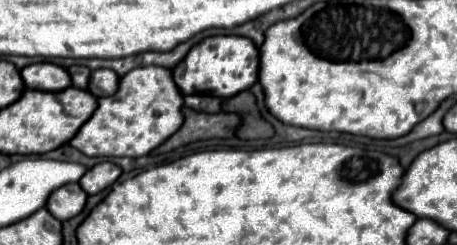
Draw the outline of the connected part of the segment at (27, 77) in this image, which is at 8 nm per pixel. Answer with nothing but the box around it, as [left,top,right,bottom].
[21,62,69,92]

